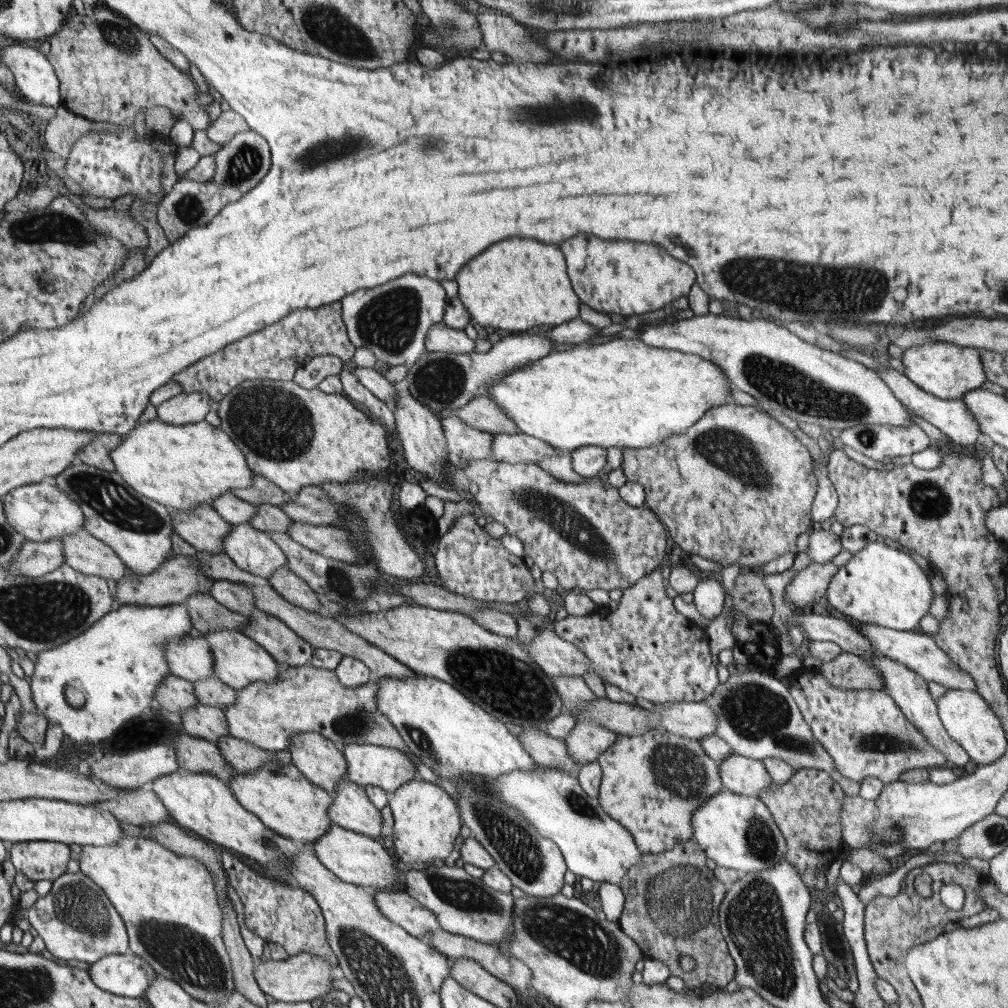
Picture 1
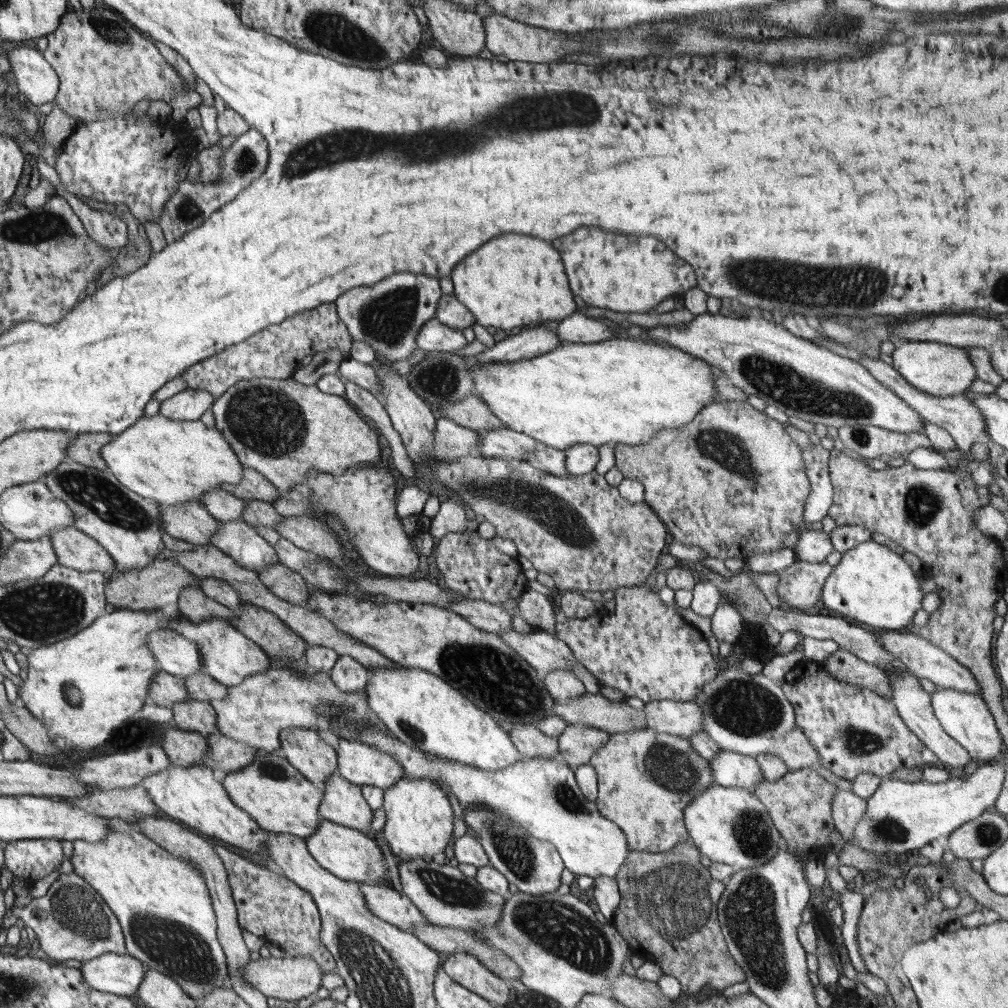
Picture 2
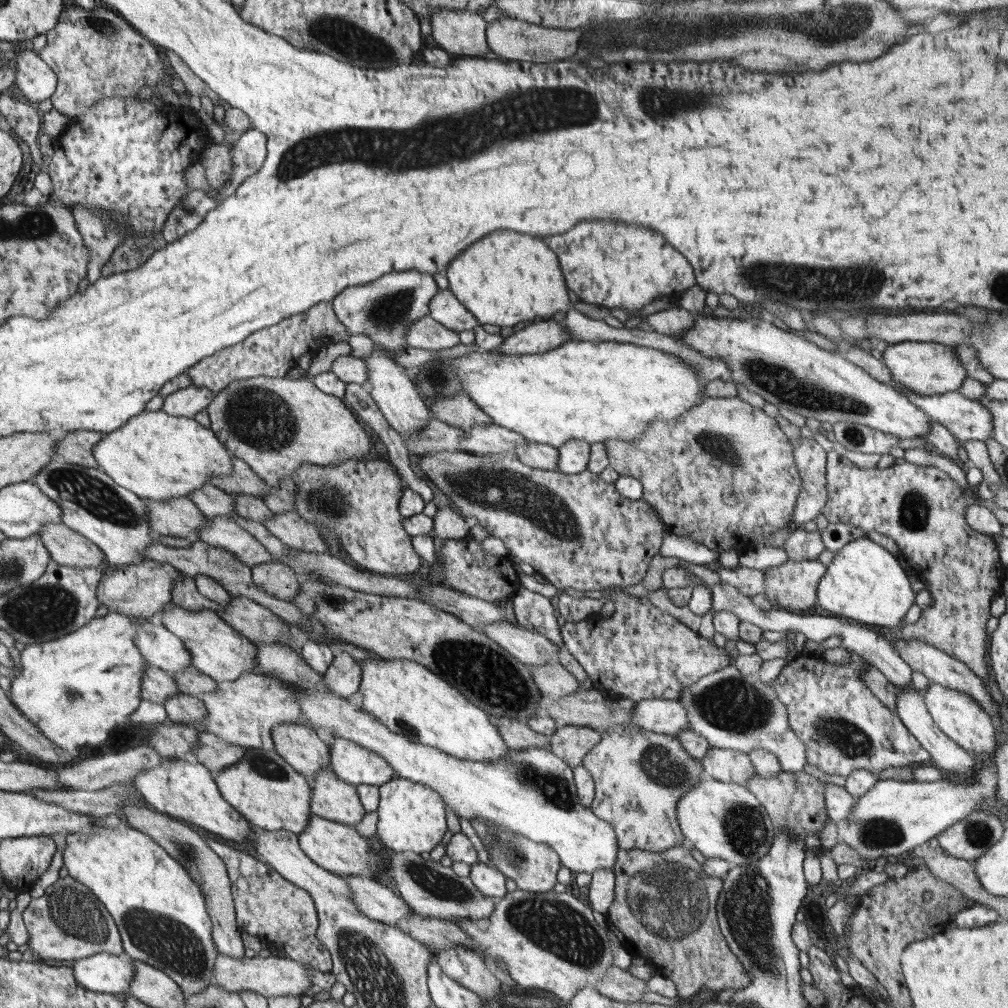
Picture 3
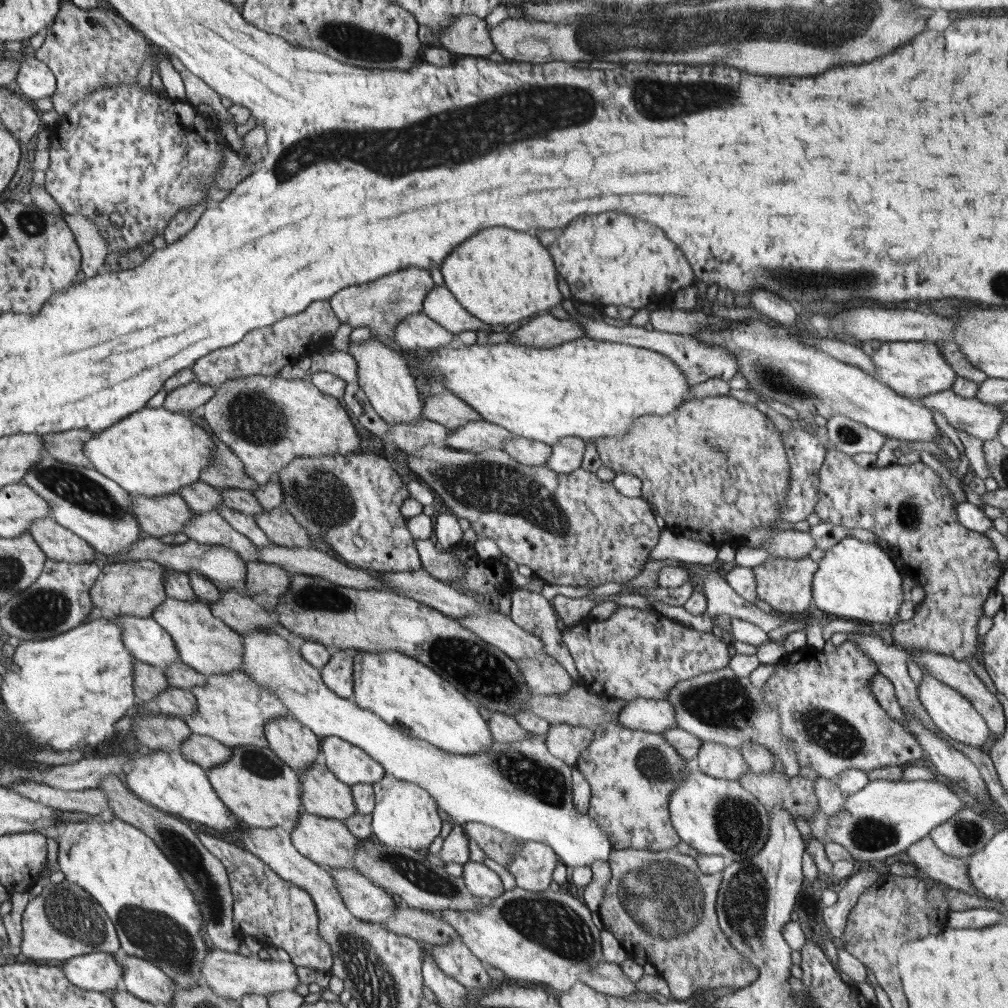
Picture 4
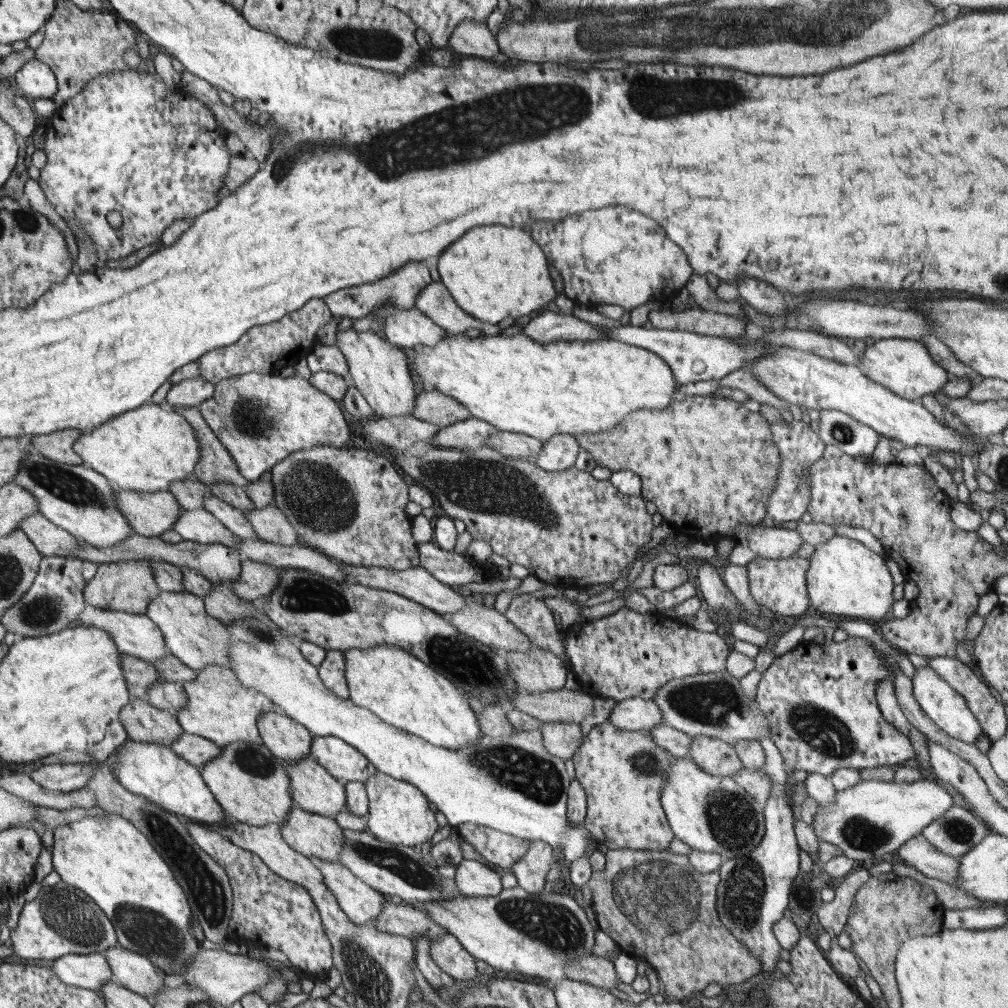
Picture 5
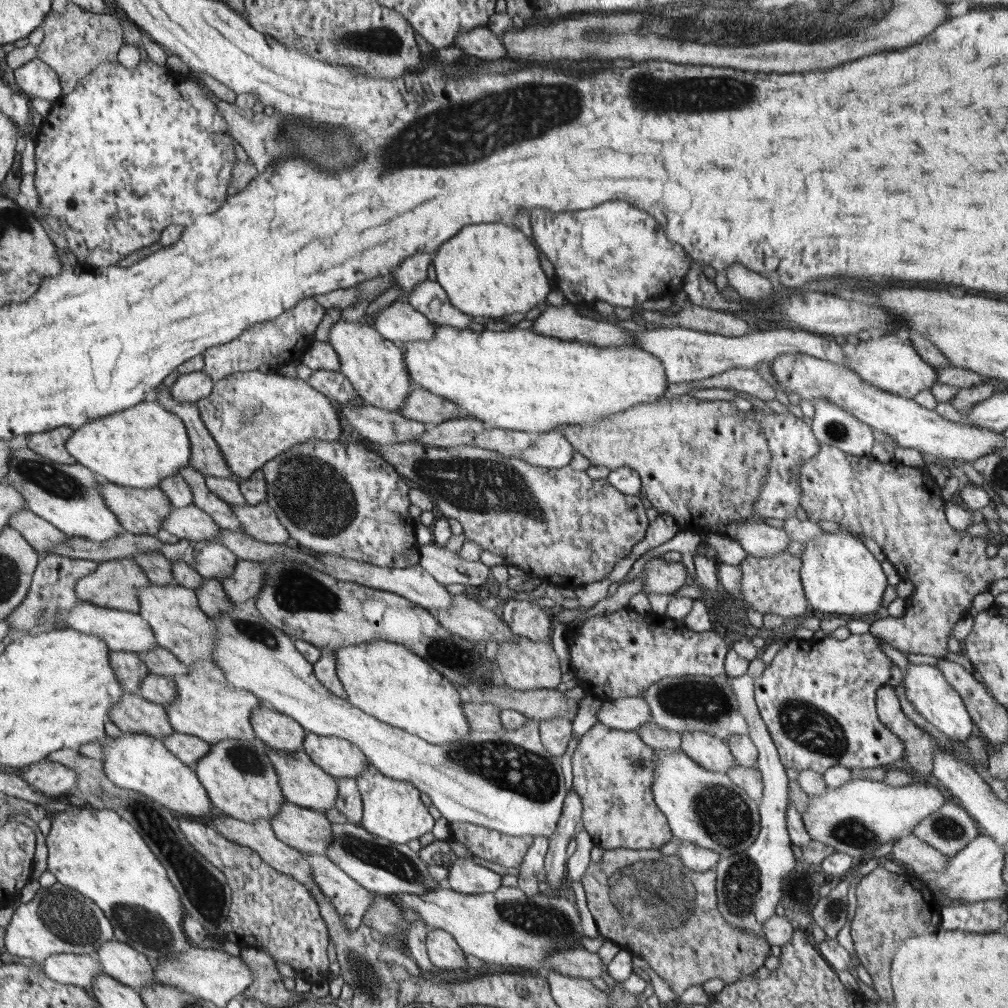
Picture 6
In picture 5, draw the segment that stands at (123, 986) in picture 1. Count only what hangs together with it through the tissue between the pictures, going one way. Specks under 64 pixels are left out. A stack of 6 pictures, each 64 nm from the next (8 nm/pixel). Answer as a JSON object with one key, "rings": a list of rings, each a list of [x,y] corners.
{"rings":[[[101,952],[63,956],[51,962],[51,972],[65,984],[85,990],[99,990],[109,984],[111,968]]]}

